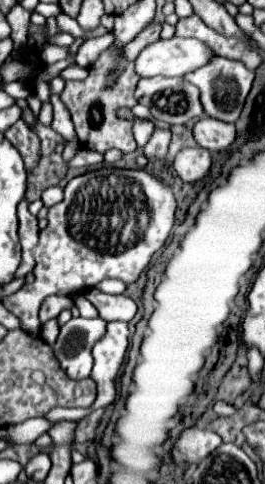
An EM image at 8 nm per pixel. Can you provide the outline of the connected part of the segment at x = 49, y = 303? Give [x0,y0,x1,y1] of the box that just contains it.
[39,295,73,323]

